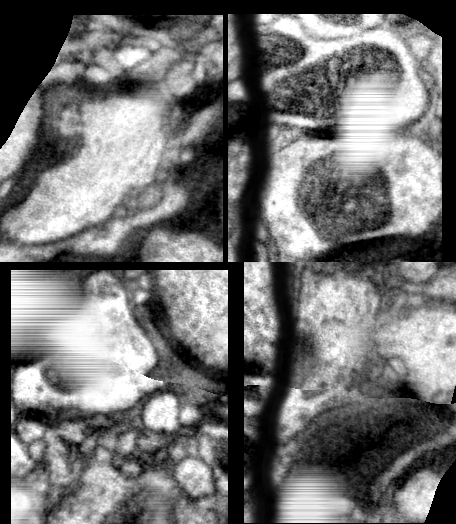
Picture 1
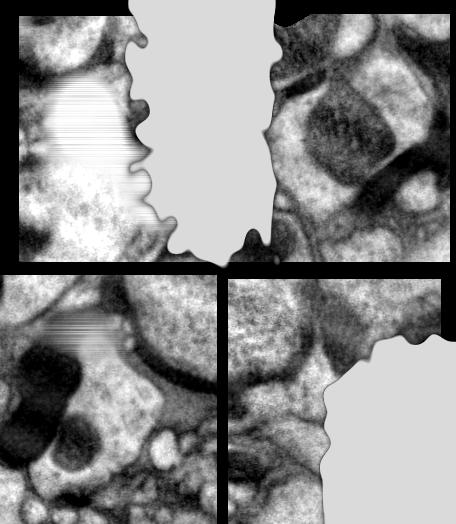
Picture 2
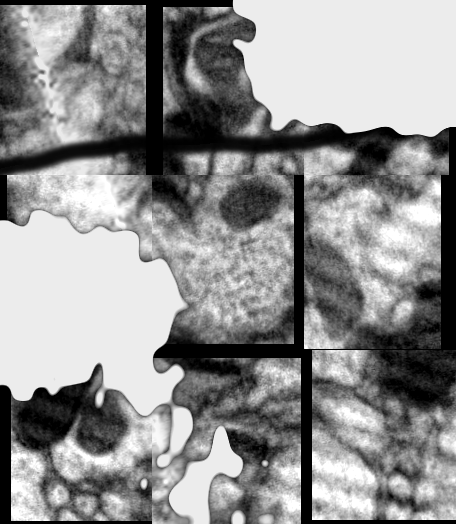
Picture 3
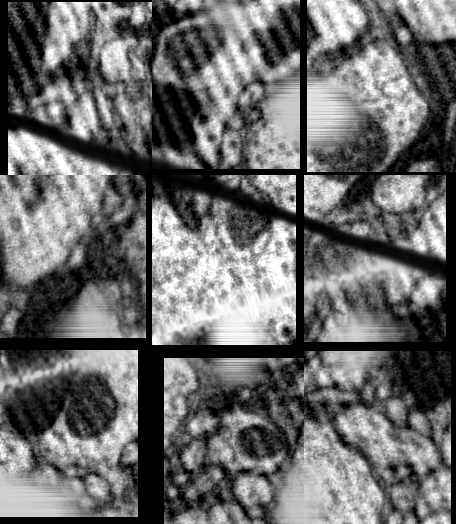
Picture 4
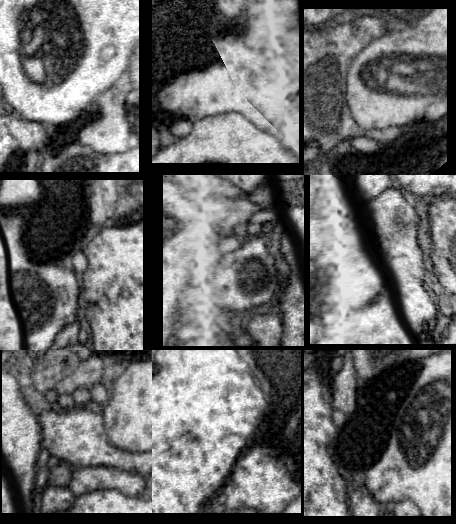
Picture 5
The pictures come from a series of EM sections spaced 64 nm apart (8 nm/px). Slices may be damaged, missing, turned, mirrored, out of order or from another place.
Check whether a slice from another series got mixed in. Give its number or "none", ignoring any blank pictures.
none

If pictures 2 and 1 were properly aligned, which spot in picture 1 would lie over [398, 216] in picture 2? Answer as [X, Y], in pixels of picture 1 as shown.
[386, 274]

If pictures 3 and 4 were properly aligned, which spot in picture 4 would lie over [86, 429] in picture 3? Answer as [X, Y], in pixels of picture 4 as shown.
[73, 415]

